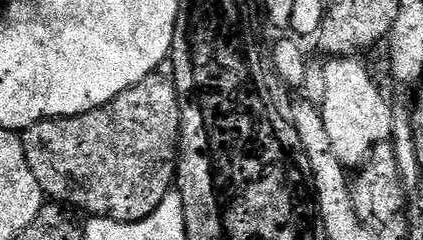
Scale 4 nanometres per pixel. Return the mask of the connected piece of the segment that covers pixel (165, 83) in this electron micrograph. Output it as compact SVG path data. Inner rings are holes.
M154 74L135 82L135 86L123 90L123 94L101 108L87 110L78 116L40 120L20 133L27 166L31 166L35 182L39 182L41 191L50 201L70 209L82 208L93 218L134 224L146 220L166 194L174 191L181 142L181 107L177 85L168 75L161 75Z

